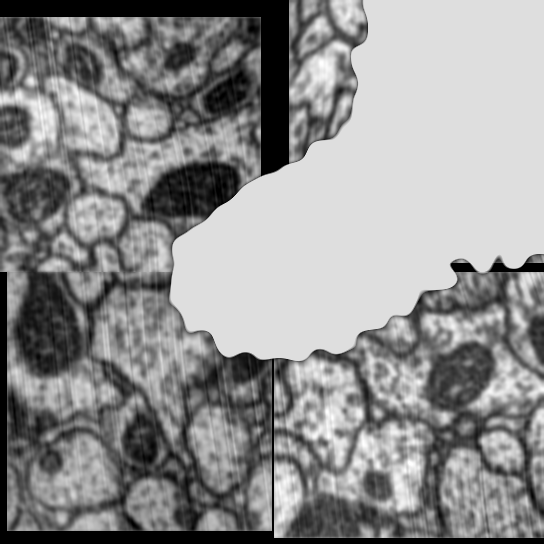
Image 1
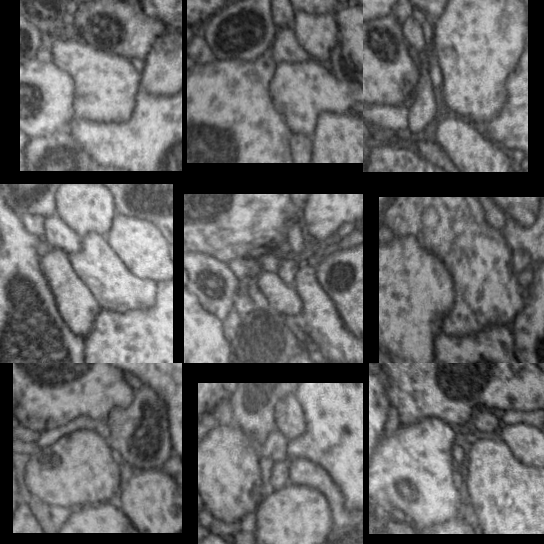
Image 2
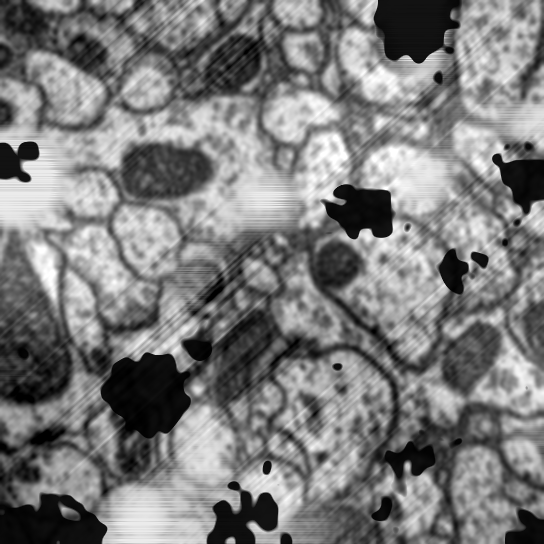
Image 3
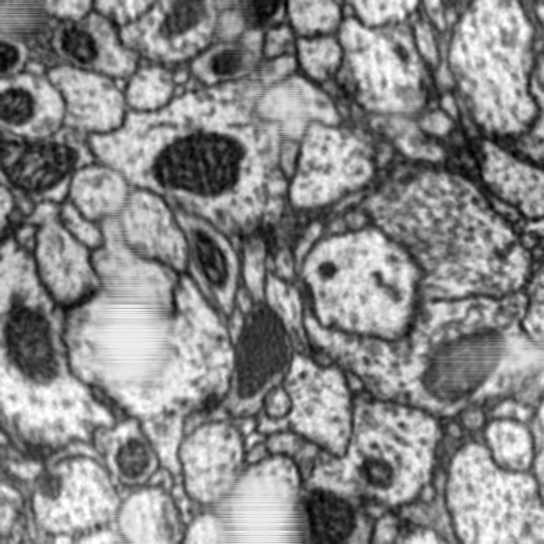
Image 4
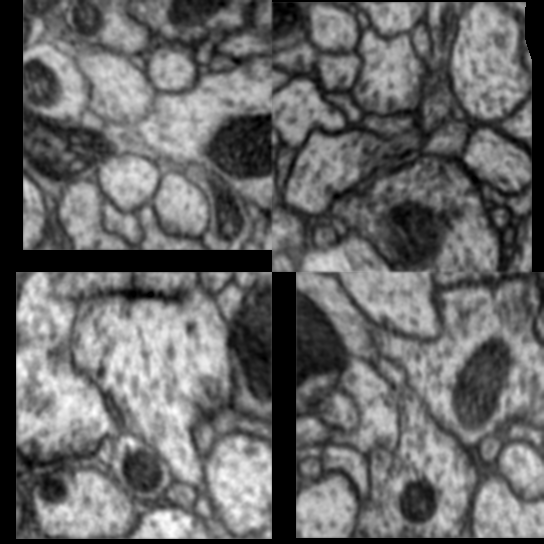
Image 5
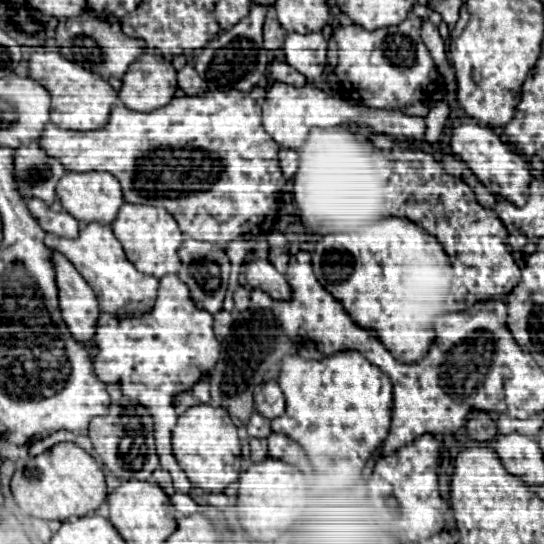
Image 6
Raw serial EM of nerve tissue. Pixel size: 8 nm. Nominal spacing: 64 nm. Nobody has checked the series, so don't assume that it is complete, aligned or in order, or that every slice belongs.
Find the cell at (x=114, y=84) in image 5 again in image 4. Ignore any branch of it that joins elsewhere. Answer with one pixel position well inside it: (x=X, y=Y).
(x=94, y=106)

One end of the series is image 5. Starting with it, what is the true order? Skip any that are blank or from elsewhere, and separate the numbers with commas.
5, 4, 1, 2, 6, 3

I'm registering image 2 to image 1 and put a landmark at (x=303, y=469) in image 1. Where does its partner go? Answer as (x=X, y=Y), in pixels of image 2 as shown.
(x=331, y=500)

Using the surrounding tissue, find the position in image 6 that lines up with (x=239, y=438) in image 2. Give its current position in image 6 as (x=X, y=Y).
(x=221, y=417)

